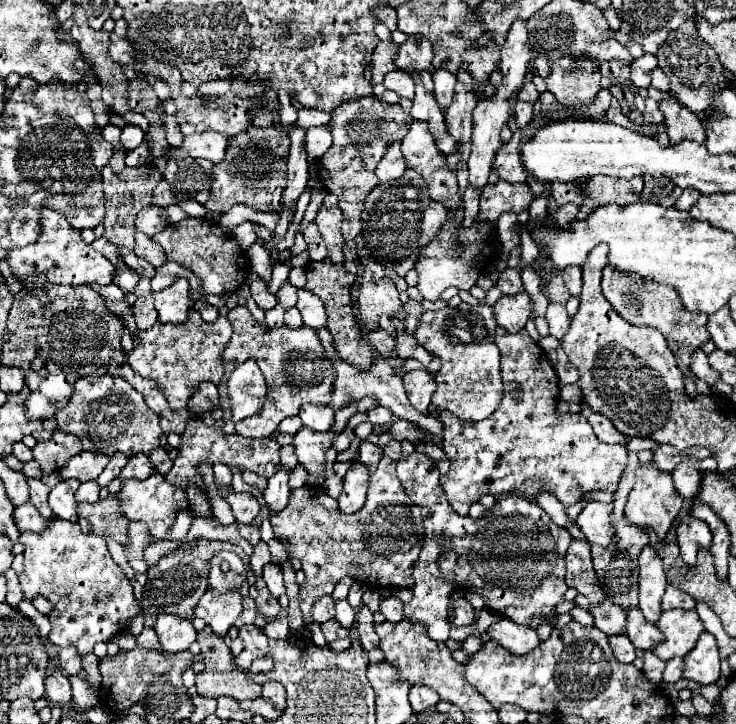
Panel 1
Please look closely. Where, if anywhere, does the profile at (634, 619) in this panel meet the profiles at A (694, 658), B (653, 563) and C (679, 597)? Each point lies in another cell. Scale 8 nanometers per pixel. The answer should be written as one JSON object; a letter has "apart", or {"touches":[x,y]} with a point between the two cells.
{"A":"apart","B":{"touches":[645,616]},"C":"apart"}

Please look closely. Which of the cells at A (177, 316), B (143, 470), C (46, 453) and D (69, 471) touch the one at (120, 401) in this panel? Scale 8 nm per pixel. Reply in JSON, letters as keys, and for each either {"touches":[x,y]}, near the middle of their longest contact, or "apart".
{"A":"apart","B":{"touches":[138,453]},"C":{"touches":[72,434]},"D":{"touches":[98,452]}}

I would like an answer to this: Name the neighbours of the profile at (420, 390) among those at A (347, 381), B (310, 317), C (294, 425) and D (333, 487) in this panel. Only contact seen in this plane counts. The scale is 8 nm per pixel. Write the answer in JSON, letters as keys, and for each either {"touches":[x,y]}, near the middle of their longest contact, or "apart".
{"A":{"touches":[409,400]},"B":"apart","C":"apart","D":"apart"}

